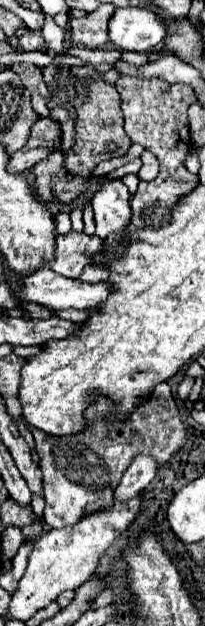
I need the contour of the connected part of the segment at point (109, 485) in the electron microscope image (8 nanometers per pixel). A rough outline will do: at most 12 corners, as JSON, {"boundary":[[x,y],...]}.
{"boundary":[[169,384],[107,422],[81,434],[31,428],[51,528],[113,506],[135,456],[161,466],[185,442]]}

